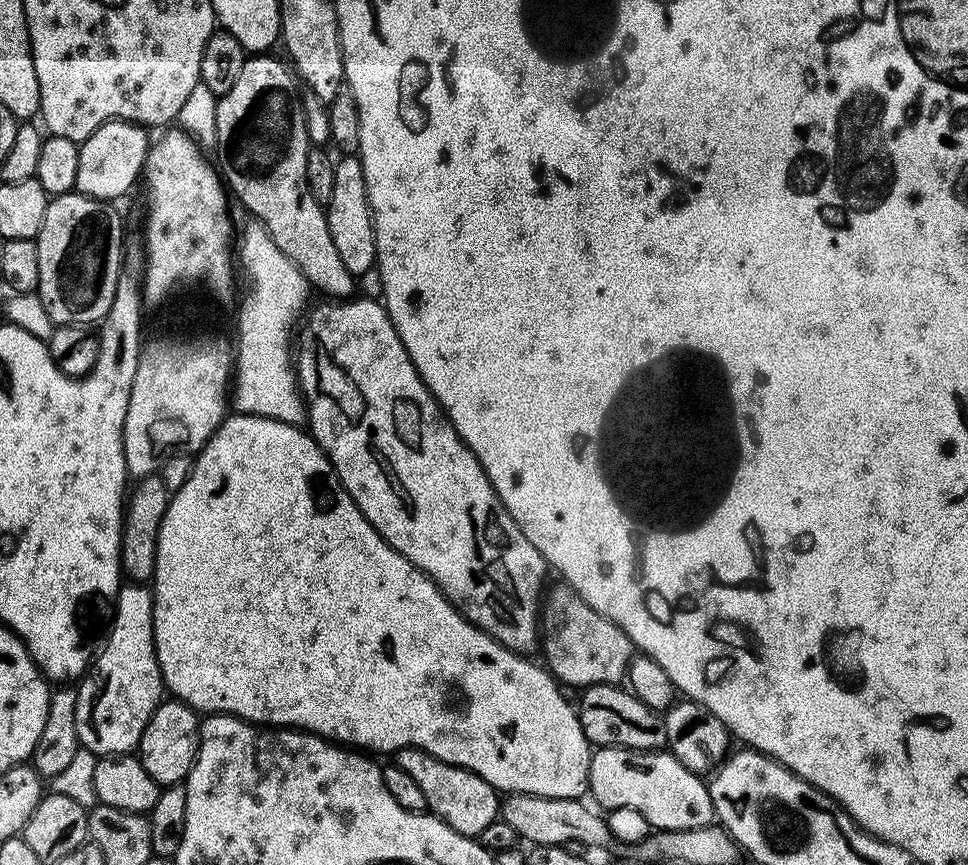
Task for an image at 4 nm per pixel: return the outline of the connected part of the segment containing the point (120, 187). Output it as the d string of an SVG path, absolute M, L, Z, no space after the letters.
M111 120L98 126L98 130L79 145L75 191L91 200L105 202L116 202L119 196L126 195L141 175L144 159L148 156L150 139L144 132L147 131L141 125L125 120Z

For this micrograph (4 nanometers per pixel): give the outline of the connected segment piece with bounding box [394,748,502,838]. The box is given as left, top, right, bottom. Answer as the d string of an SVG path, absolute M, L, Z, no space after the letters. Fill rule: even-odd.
M401 748L395 753L394 760L402 770L406 770L406 774L414 777L418 786L422 786L422 794L426 794L429 809L451 828L458 830L458 834L480 838L492 823L497 823L501 797L478 773L442 762L421 748Z

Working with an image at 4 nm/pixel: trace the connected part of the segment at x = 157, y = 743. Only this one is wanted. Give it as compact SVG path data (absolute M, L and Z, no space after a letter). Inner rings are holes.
M175 698L165 699L154 710L150 722L140 739L138 759L146 766L146 774L161 786L183 784L196 761L196 751L200 745L201 717L195 708Z

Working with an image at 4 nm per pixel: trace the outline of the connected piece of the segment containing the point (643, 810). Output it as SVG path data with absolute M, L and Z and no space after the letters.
M596 748L588 771L588 792L601 809L638 810L648 825L660 832L694 830L716 820L707 783L668 750L639 752L633 748Z

